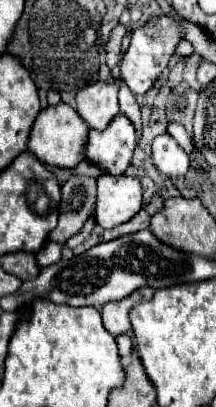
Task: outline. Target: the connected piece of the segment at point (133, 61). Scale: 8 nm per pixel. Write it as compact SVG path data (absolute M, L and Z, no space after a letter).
M167 16L149 18L143 26L133 30L131 44L121 60L121 82L125 82L135 96L143 96L153 86L157 76L163 72L163 68L167 66L179 40L181 40L179 30Z

